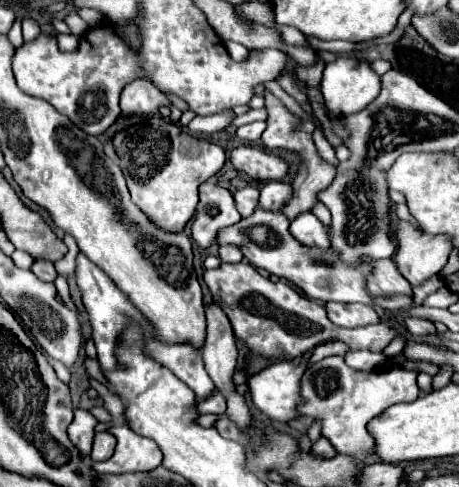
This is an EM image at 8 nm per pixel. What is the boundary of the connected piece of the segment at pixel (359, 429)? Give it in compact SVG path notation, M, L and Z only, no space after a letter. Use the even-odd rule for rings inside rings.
M326 357L318 363L308 365L308 369L304 371L304 375L300 379L300 397L304 403L298 403L298 413L314 417L314 419L322 419L322 435L330 439L332 447L338 453L352 455L358 463L362 463L364 455L372 455L372 451L374 451L374 443L372 443L370 435L366 433L368 421L376 415L380 415L382 411L386 411L390 405L414 401L418 395L420 395L420 389L416 385L414 371L406 371L400 367L384 367L378 371L354 371L344 363L342 357Z

